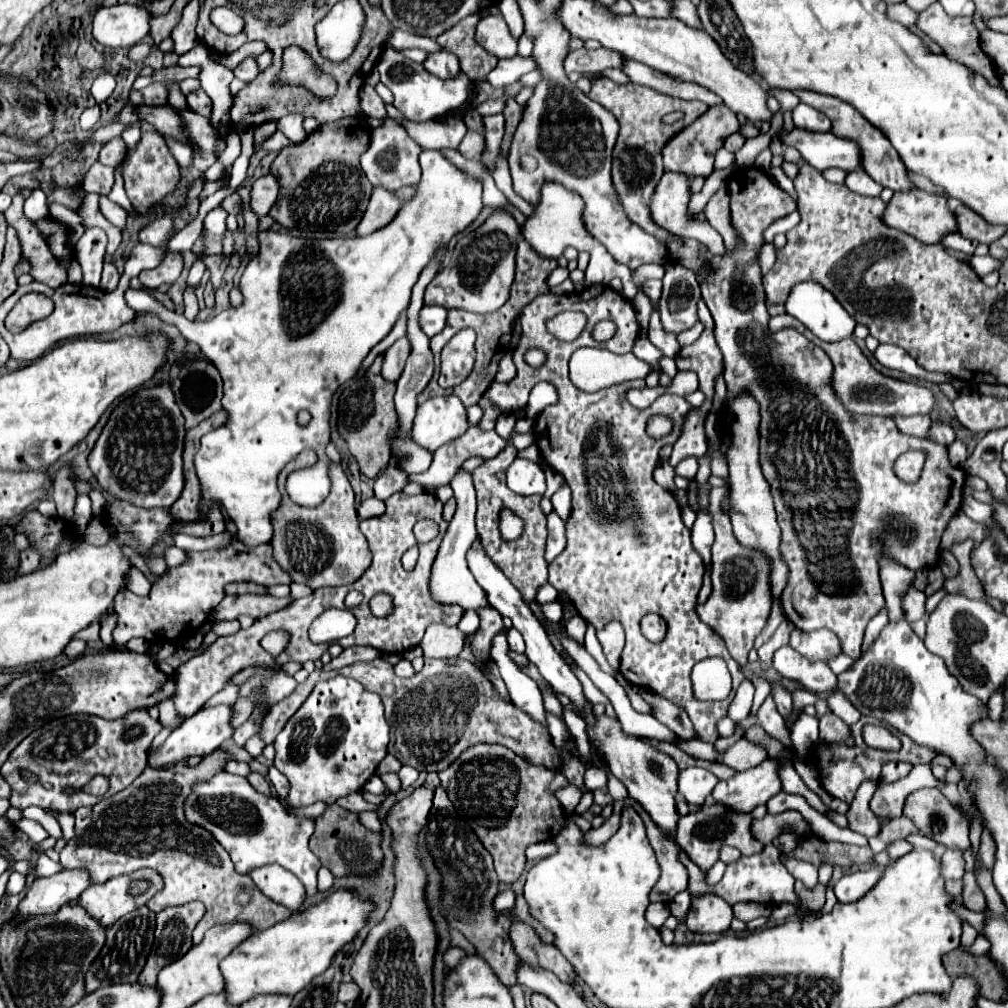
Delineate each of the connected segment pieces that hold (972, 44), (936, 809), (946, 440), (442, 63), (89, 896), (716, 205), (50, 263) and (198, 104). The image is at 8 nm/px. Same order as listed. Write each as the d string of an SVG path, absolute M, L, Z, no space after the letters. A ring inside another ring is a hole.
M934 3L934 5L930 5L924 13L920 13L918 27L920 27L932 41L936 41L950 59L966 65L968 69L974 69L976 73L982 73L992 85L1000 85L1000 79L998 79L998 75L996 75L996 67L994 67L992 61L988 59L988 55L980 49L980 33L978 33L978 29L976 29L976 25L972 23L972 17L948 17L946 11L944 11L938 3Z
M918 789L918 791L910 793L910 797L906 797L906 803L904 803L904 815L918 827L918 831L922 835L938 841L946 849L966 851L970 847L970 839L968 839L968 823L970 821L964 817L964 813L960 809L956 809L942 795L940 789Z
M932 423L932 439L948 447L954 441L954 431L948 423Z
M440 51L440 53L430 53L430 57L426 59L424 67L442 79L450 79L450 77L458 77L458 73L462 73L460 69L460 61L456 55L448 53L448 51Z
M144 869L144 871L136 871L134 877L130 877L130 875L114 877L106 883L88 887L80 895L78 903L82 907L86 907L86 911L96 921L100 921L104 927L110 927L110 925L114 925L114 921L118 921L118 917L124 917L126 913L131 913L145 905L150 897L154 893L158 893L160 889L162 889L162 877L150 869ZM142 877L146 877L146 881L150 881L150 889L140 895L130 895L130 884Z
M720 189L712 195L712 199L708 201L704 215L708 219L708 223L724 237L724 245L726 249L734 251L738 247L738 233L734 233L734 227L730 225L730 207L728 207L728 191Z
M16 197L12 201L12 205L4 211L6 215L6 223L10 227L16 229L18 239L20 239L20 249L22 249L22 257L30 263L30 275L34 277L34 281L44 283L48 287L58 287L64 285L64 277L66 269L62 269L62 265L58 265L58 261L54 261L54 255L48 251L46 243L42 241L42 237L38 237L38 229L32 225L30 219L24 217L22 213L22 203L24 197Z
M194 91L190 95L186 95L186 103L188 103L188 109L198 113L198 115L204 115L204 117L210 117L210 111L212 111L212 99L202 91Z

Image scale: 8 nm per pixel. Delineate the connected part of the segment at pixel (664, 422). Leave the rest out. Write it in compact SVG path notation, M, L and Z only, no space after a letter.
M657 414L649 419L647 433L658 439L667 435L671 431L672 425L673 421L669 415Z

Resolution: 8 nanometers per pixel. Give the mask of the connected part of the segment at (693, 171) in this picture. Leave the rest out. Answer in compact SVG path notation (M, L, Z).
M716 105L710 107L700 119L696 119L692 125L676 133L664 149L662 149L662 159L664 159L664 169L674 171L674 173L686 173L688 177L708 177L714 169L714 153L722 147L724 139L732 133L736 133L740 127L736 115L726 107L726 105Z

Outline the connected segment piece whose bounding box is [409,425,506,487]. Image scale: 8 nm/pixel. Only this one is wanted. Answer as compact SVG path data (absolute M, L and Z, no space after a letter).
M472 425L462 437L458 437L458 439L442 445L440 449L436 449L436 451L434 451L434 461L432 461L430 469L428 469L426 473L410 475L409 481L418 482L422 487L442 487L442 485L448 485L448 483L454 479L456 471L460 469L460 465L462 465L466 459L476 457L476 455L480 455L480 457L484 457L484 459L492 459L492 457L498 455L504 447L506 447L506 441L502 441L502 437L498 437L496 431L482 431L482 429L478 429L476 425Z

